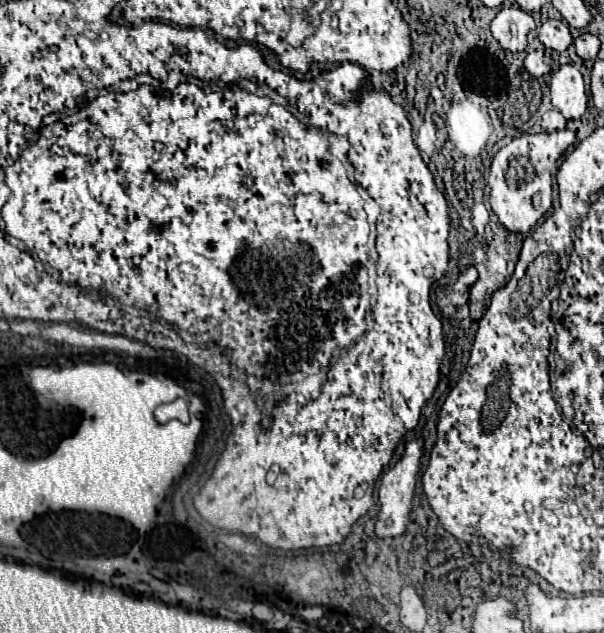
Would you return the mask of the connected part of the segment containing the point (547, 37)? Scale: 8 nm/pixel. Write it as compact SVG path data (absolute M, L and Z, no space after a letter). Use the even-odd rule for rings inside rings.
M546 20L538 26L538 40L556 52L564 52L572 44L572 34L566 22L562 20Z

